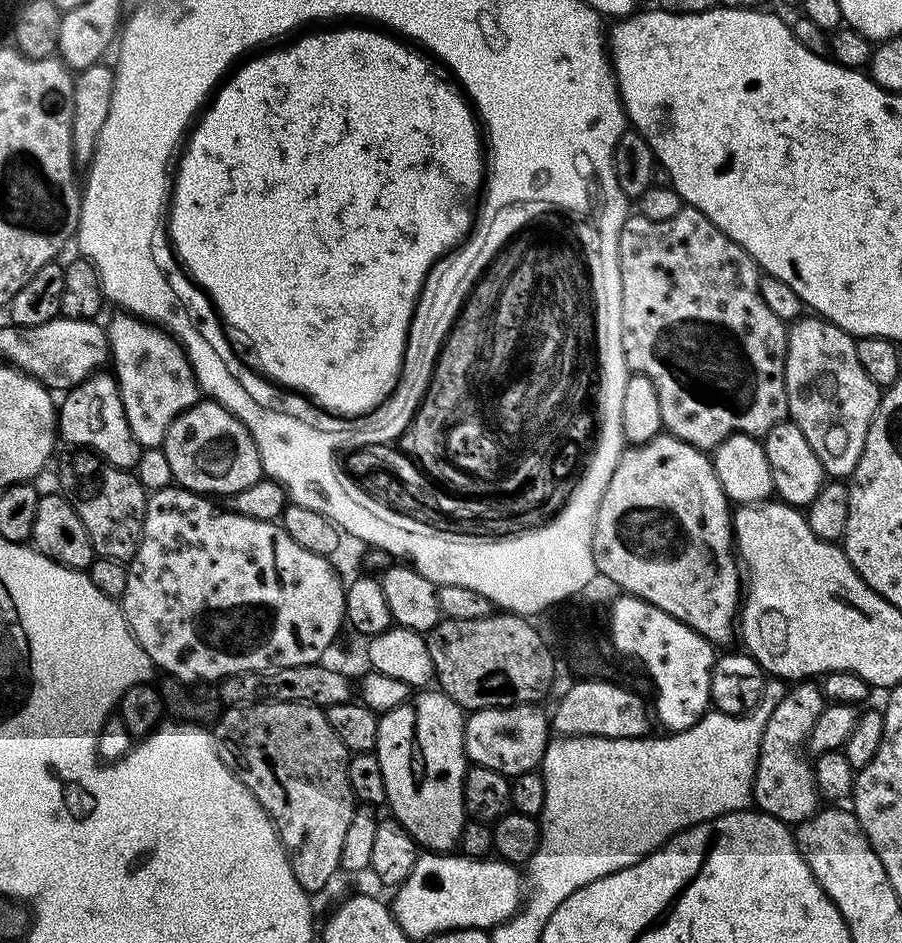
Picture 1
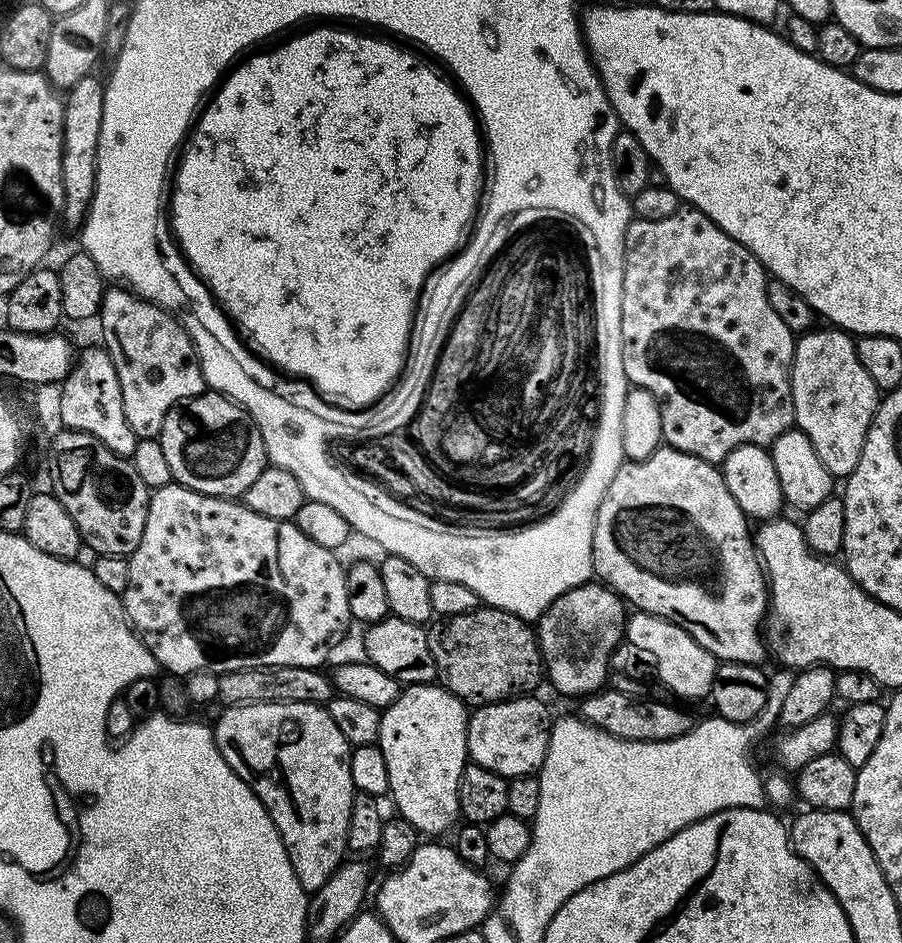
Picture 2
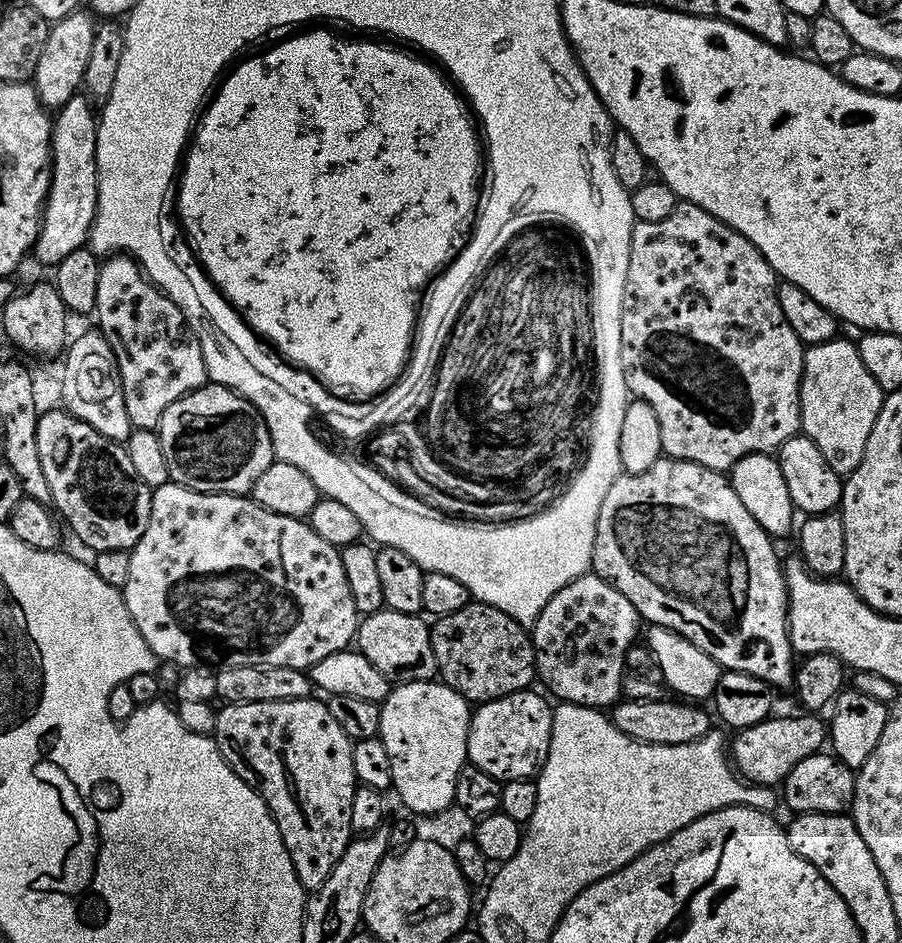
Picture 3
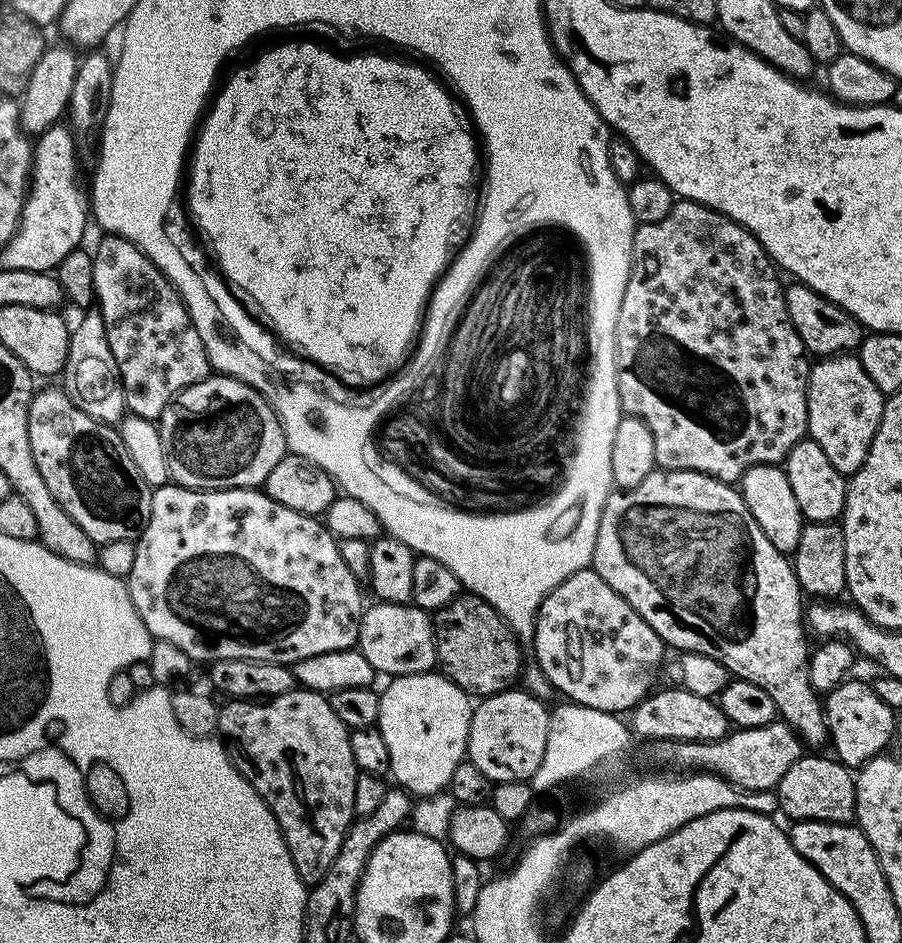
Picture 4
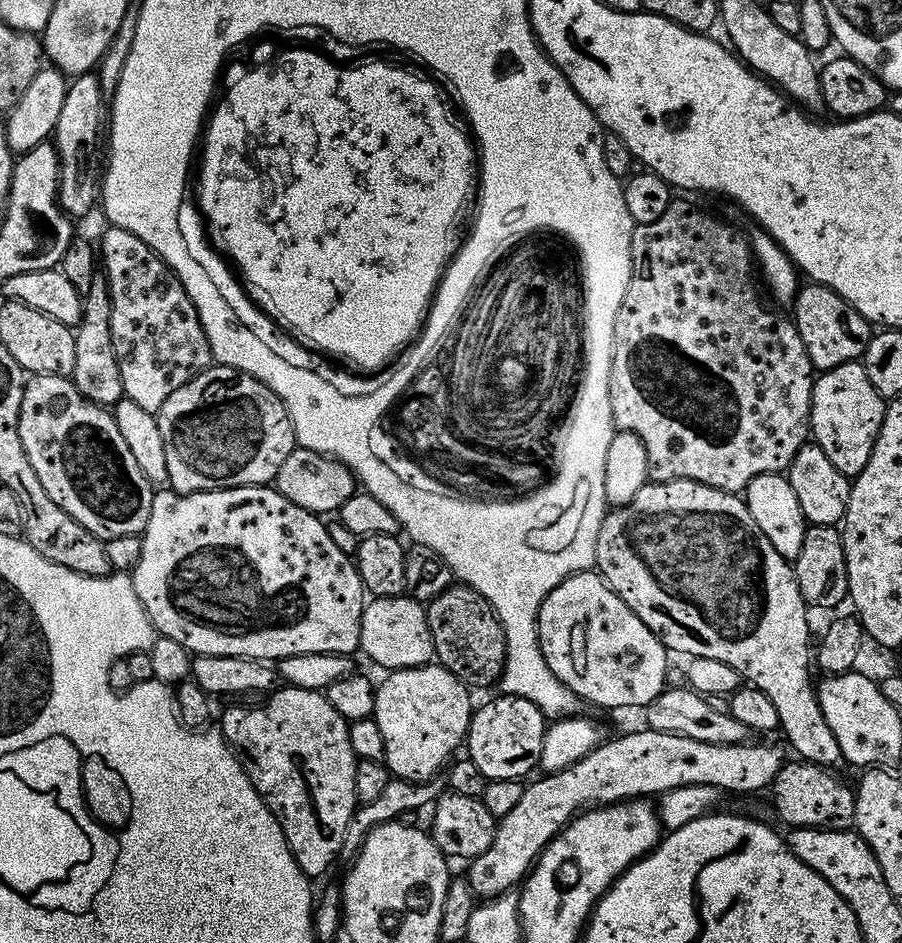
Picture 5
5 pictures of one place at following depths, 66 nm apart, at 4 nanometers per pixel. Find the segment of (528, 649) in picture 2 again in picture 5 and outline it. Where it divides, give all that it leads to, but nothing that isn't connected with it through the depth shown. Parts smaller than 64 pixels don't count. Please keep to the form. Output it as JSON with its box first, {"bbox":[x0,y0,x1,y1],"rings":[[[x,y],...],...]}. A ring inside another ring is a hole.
{"bbox":[426,582,506,689],"rings":[[[453,582],[433,600],[427,601],[426,611],[430,638],[434,642],[435,659],[450,674],[454,674],[469,689],[495,685],[500,679],[506,658],[504,628],[495,610],[478,594],[478,590],[463,582]]]}

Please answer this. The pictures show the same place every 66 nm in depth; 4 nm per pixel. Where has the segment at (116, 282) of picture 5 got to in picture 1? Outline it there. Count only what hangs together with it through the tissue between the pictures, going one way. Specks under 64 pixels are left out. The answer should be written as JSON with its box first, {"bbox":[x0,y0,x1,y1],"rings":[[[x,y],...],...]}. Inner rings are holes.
{"bbox":[106,310,201,449],"rings":[[[123,310],[115,314],[117,316],[106,320],[108,351],[111,367],[116,367],[114,375],[126,410],[126,422],[141,449],[159,448],[166,438],[170,422],[201,399],[200,384],[190,358],[168,329]]]}

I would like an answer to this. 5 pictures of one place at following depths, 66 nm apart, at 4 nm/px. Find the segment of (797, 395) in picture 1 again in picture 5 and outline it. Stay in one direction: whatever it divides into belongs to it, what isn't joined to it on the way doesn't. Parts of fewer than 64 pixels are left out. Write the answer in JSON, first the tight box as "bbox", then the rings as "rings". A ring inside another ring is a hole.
{"bbox":[810,363,885,478],"rings":[[[863,363],[825,368],[815,377],[810,436],[843,476],[855,478],[862,466],[870,462],[870,450],[874,450],[878,430],[882,430],[885,407],[885,397],[880,396],[870,378],[866,378]]]}

